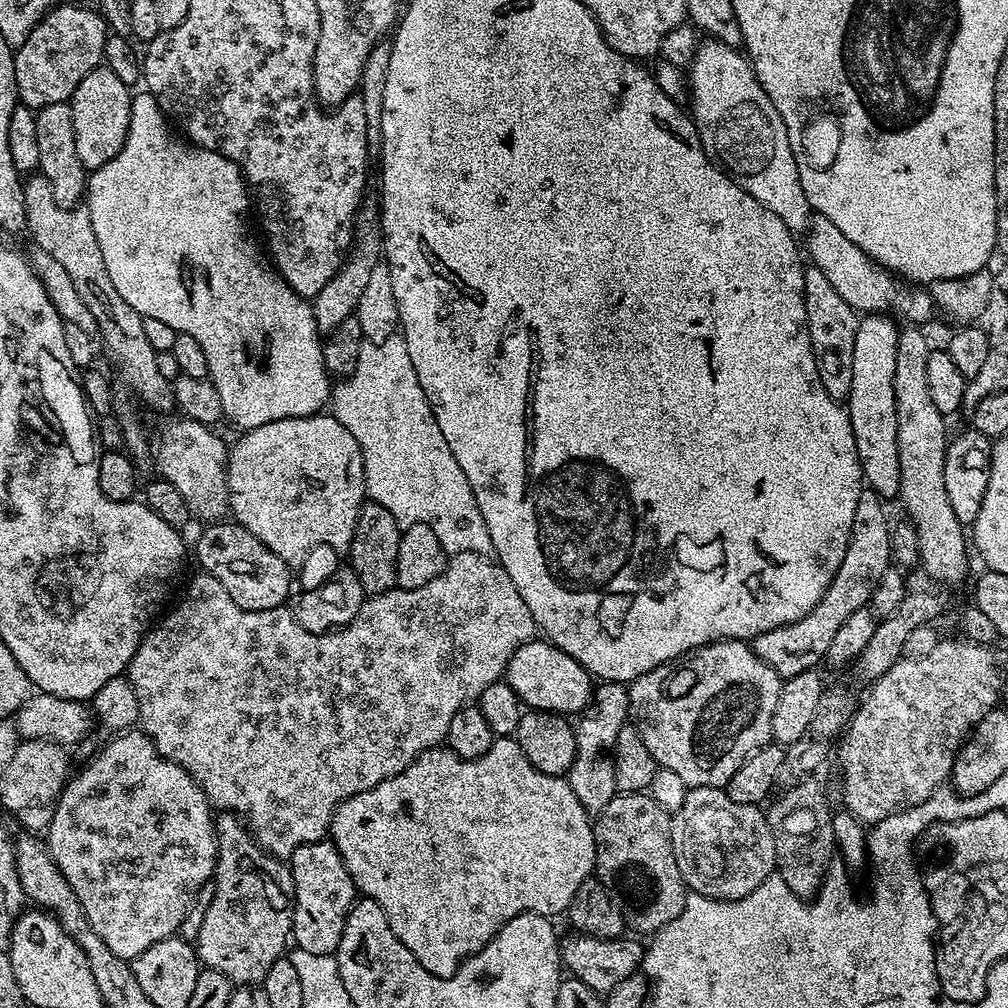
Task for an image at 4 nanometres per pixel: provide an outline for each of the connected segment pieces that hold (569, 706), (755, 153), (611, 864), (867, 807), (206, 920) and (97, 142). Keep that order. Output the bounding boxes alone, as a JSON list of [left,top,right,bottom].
[[504,638,594,715],[686,39,810,234],[594,791,690,932],[840,638,1001,822],[194,812,292,986],[70,66,133,170]]

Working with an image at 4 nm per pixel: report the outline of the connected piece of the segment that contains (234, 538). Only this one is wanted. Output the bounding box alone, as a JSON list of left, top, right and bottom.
[196,522,293,612]

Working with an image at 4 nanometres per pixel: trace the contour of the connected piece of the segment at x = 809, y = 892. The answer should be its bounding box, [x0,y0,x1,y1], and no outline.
[766,779,837,900]

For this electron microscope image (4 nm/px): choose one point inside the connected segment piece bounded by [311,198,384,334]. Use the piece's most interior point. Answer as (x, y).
(339, 298)

